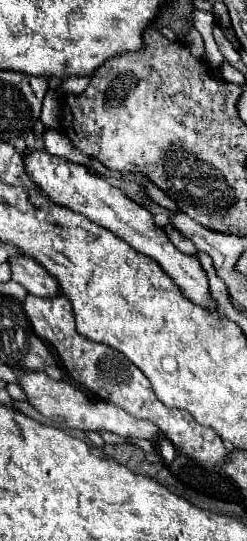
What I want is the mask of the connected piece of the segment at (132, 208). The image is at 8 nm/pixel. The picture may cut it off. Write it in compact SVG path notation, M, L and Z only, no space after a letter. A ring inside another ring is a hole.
M33 149L33 151L29 151L27 155L23 155L23 163L25 163L27 175L35 181L35 185L41 187L43 193L47 193L47 197L53 203L59 203L63 207L69 207L71 211L77 211L77 213L85 215L87 219L91 219L95 223L101 223L103 227L107 227L109 231L113 231L117 237L125 239L135 251L139 251L143 255L149 255L151 259L155 259L161 265L161 269L173 279L173 283L181 289L181 293L185 295L185 299L189 299L191 303L203 307L205 311L219 313L217 301L209 293L207 273L203 271L199 259L195 255L181 253L167 239L165 231L155 225L153 215L145 207L137 205L133 199L129 199L127 195L123 195L107 179L89 173L83 165L71 163L71 161L61 159L61 157L53 157L45 149Z

